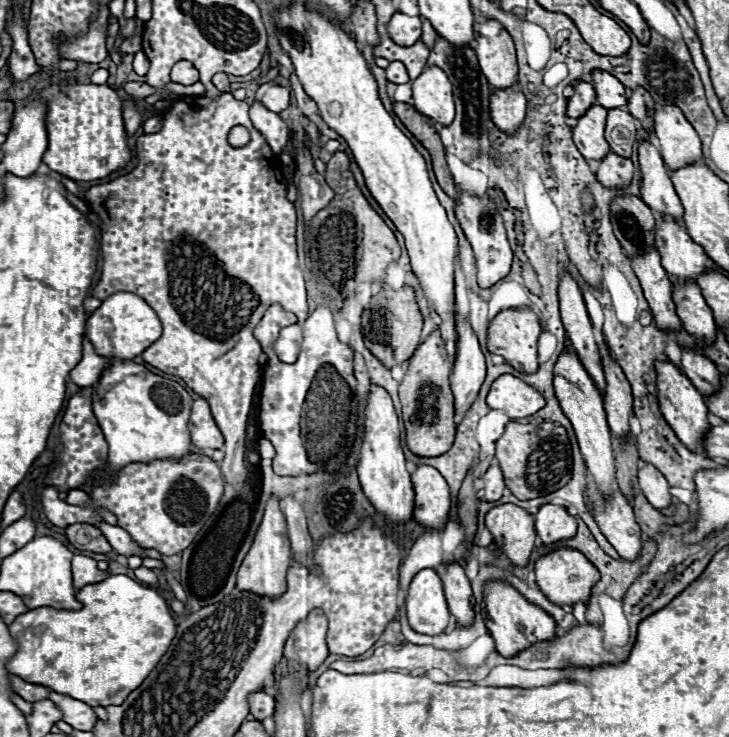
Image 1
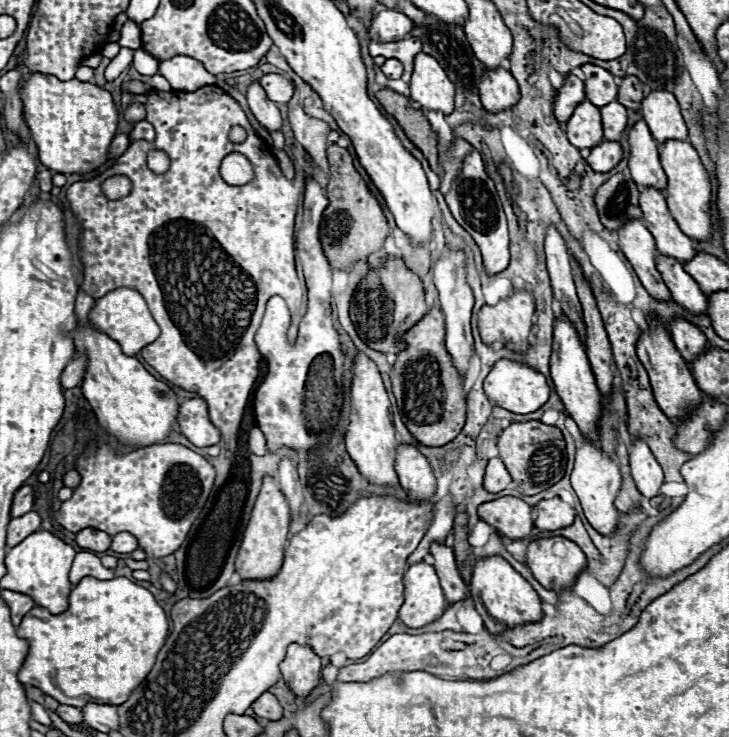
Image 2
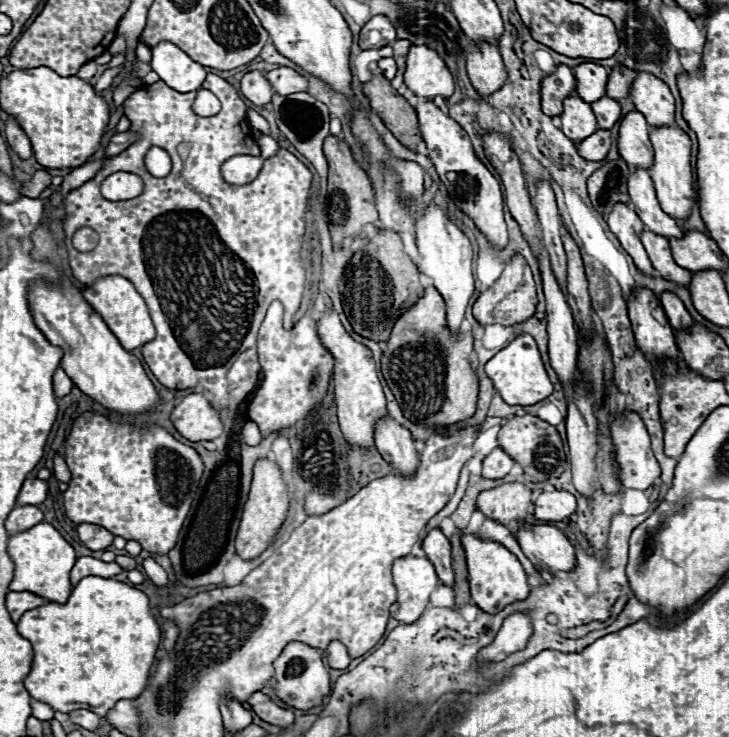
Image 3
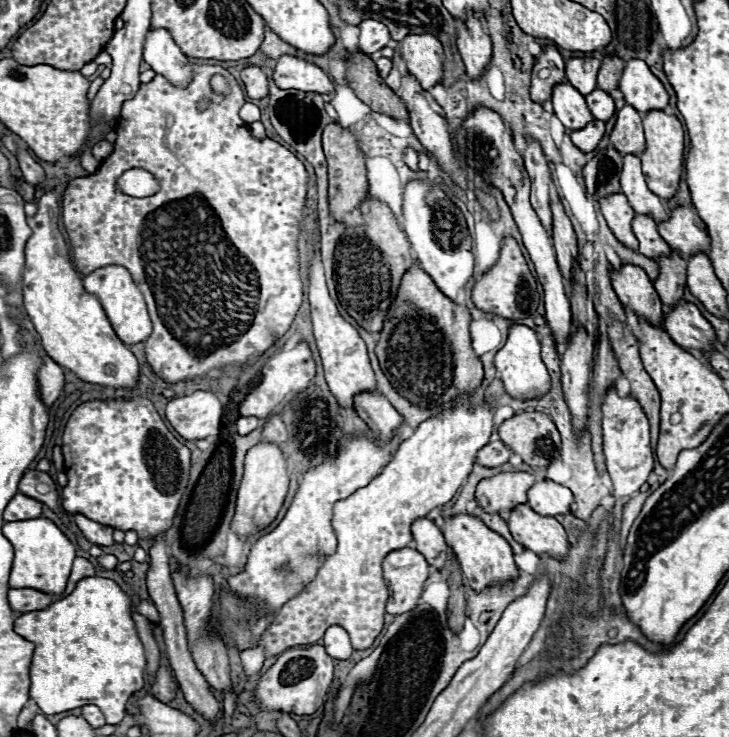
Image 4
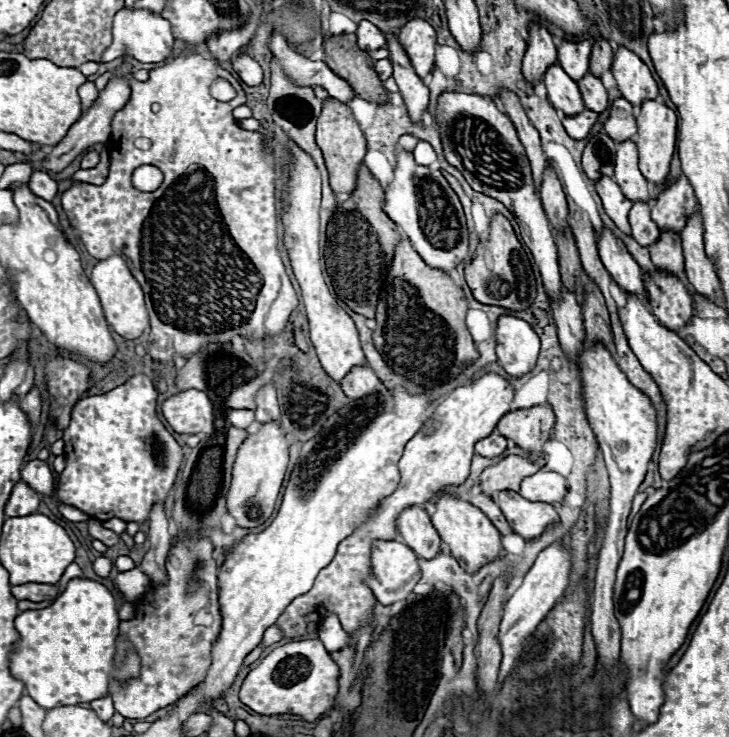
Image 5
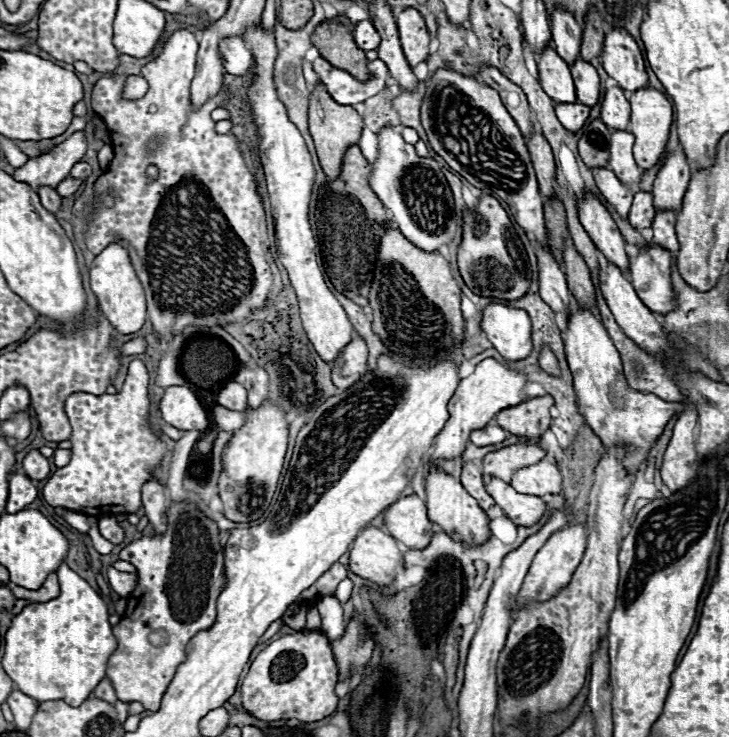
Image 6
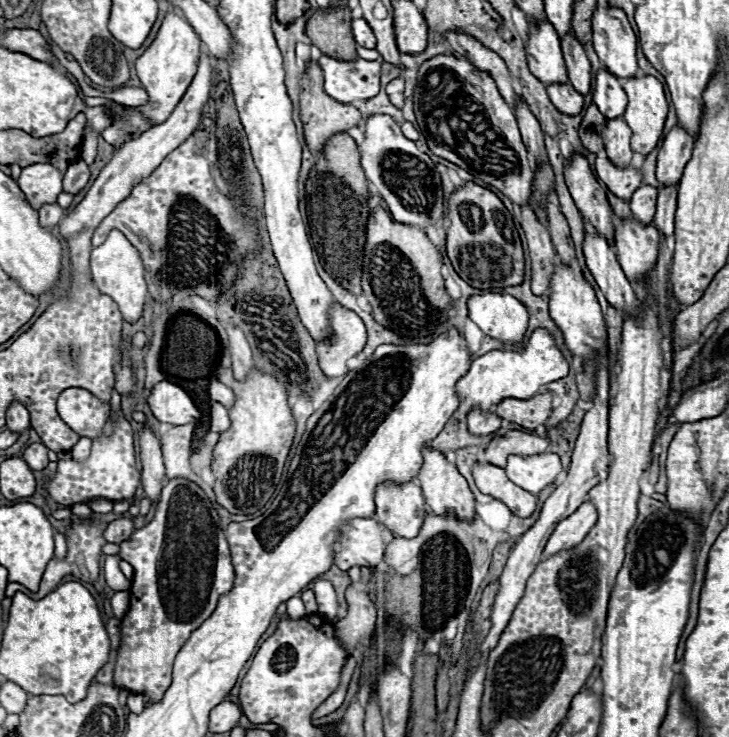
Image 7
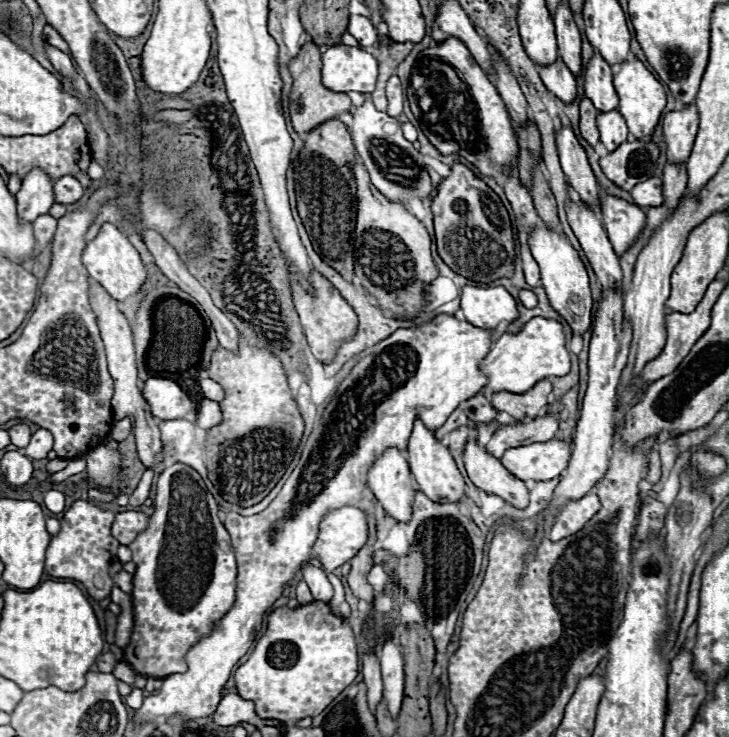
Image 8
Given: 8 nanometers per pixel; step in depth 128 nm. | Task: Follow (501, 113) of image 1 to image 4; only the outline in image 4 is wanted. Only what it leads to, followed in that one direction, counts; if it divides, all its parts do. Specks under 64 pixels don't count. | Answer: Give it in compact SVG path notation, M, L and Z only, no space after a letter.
M470 16L466 22L458 20L458 50L466 64L466 74L478 80L492 62L492 40L478 16Z

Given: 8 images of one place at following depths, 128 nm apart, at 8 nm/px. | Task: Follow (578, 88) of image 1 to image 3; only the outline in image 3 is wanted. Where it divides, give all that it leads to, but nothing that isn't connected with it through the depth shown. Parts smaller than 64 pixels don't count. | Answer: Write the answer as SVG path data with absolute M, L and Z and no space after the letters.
M558 66L554 74L542 80L542 110L546 116L560 116L564 112L562 102L576 90L576 78L572 68Z

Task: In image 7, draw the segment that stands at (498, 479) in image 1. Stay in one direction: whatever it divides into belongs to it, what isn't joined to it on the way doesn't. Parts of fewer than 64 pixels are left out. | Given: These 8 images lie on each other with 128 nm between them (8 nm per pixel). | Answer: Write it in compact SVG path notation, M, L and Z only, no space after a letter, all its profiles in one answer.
M472 410L468 414L468 430L474 436L488 436L500 428L500 418L492 412L482 414L482 410Z

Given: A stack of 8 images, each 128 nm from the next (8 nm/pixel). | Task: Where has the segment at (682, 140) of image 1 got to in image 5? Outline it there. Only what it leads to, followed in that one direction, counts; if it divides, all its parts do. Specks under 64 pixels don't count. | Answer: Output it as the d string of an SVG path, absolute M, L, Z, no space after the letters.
M622 46L614 54L612 74L618 82L622 98L626 98L632 106L642 106L644 100L658 98L658 84L652 78L648 66L634 52Z

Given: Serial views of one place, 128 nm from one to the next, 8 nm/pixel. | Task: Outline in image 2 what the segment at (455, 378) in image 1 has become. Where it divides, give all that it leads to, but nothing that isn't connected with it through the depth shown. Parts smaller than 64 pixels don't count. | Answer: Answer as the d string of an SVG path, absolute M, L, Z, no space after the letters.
M450 250L448 258L438 260L432 266L432 272L434 272L434 284L440 292L442 312L446 316L446 348L452 356L452 362L454 362L458 374L464 378L468 372L468 362L474 356L474 340L472 340L472 330L470 330L474 296L472 296L470 286L466 284L466 254Z

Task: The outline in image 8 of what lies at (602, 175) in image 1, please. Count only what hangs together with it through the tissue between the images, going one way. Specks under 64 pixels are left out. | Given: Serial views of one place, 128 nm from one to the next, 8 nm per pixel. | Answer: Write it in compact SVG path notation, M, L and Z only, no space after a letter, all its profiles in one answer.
M560 58L550 66L540 66L538 70L540 70L542 82L550 92L556 94L556 98L560 98L564 104L572 104L576 100L576 94L578 94L576 78L570 74L570 70Z

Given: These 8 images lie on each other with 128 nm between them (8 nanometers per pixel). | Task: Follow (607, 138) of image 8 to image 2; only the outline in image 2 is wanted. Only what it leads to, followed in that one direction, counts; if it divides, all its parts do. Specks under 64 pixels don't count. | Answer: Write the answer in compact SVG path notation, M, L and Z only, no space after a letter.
M646 188L640 196L640 206L644 212L644 224L652 232L658 252L682 264L690 262L696 256L694 240L686 238L686 234L682 234L682 230L678 228L666 206L664 194L654 188Z

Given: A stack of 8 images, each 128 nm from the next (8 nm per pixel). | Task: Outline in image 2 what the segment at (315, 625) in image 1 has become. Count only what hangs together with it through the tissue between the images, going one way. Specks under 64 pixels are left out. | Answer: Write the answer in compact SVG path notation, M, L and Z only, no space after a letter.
M290 644L280 670L282 678L296 696L308 696L320 680L322 658L306 644Z

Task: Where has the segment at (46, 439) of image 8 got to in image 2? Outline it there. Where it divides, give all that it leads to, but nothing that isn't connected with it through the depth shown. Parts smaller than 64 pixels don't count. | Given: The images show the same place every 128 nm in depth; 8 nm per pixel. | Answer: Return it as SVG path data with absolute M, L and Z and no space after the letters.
M22 486L22 488L14 494L12 510L10 510L10 518L18 518L18 516L30 512L30 510L32 510L32 504L34 504L32 488L30 488L30 486Z

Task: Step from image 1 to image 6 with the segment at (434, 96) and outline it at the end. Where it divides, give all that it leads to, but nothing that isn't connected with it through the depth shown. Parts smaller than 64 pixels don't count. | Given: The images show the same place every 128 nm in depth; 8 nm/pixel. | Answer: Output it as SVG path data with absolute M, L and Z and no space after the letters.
M408 8L398 14L398 32L400 32L400 42L410 66L418 66L420 62L426 62L430 54L428 50L430 36L424 24L424 18L420 16L418 10Z

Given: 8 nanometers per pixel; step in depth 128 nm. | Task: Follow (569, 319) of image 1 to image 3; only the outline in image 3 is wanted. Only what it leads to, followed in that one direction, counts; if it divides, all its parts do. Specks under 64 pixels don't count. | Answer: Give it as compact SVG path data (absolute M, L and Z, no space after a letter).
M540 182L536 186L534 204L536 204L536 212L538 212L538 222L542 228L544 250L548 252L552 272L554 272L562 292L566 294L566 254L564 254L564 246L562 246L556 198L554 198L554 192L548 182Z

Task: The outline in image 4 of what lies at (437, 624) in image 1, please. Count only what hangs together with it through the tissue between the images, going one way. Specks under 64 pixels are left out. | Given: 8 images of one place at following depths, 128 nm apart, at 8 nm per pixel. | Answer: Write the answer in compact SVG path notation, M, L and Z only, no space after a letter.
M412 548L394 550L384 558L382 570L384 580L390 586L386 612L392 616L412 612L418 606L424 582L430 576L430 566L426 558Z

